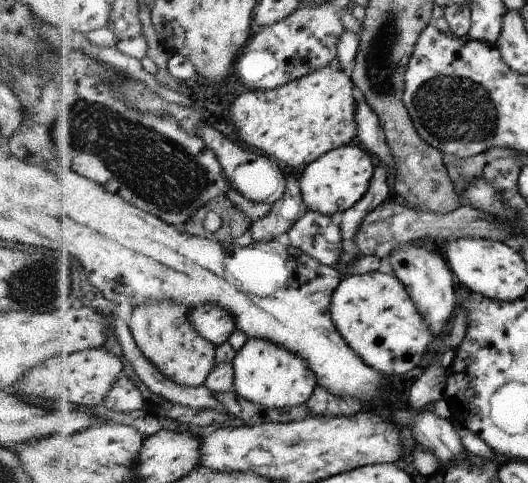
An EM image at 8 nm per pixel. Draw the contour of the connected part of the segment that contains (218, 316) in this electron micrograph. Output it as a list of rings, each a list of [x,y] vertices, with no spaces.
[[[216,304],[200,306],[191,319],[198,330],[217,344],[218,348],[229,341],[234,334],[234,316],[222,306]]]

